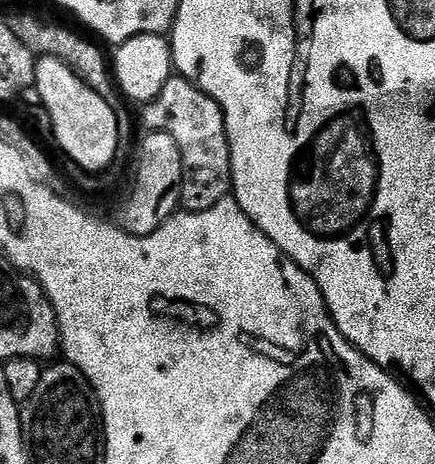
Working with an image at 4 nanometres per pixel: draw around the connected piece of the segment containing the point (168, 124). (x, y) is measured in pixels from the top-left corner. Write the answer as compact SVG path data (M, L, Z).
M173 74L165 86L161 86L161 94L153 98L142 109L144 129L153 132L167 132L177 142L177 150L181 150L181 162L183 163L183 189L179 195L179 203L182 211L204 212L217 202L228 199L232 195L231 183L231 147L227 141L227 127L225 126L225 114L221 106L209 94L205 94L193 82L189 82L184 76Z

